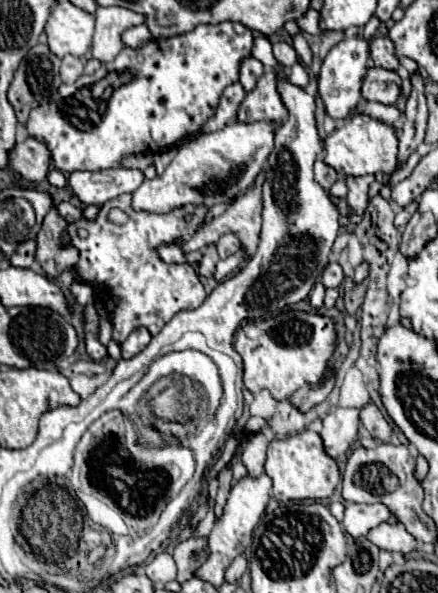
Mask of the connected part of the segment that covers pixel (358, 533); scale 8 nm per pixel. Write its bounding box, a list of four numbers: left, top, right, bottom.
[342,503,390,537]

